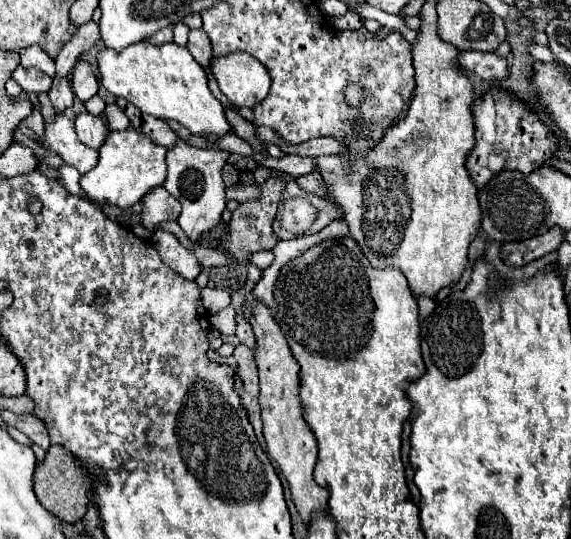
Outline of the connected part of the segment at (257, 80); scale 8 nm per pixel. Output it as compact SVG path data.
M235 52L231 56L223 56L223 58L213 58L211 62L211 68L213 68L213 76L221 88L221 92L229 98L231 104L239 106L239 108L255 108L261 100L267 98L269 94L269 88L271 88L271 76L267 72L267 68L255 60L253 56L249 54L243 54L243 52Z

